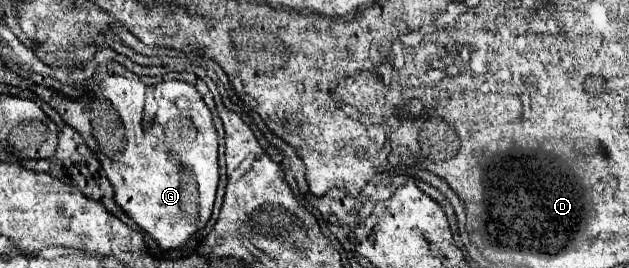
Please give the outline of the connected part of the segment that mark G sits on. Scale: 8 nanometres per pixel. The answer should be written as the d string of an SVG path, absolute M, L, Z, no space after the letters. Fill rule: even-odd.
M176 79L160 83L160 139L144 139L144 125L142 125L142 131L138 131L138 133L126 133L126 127L120 121L120 115L116 115L112 99L100 99L100 97L94 99L92 97L90 107L86 109L84 97L70 99L66 95L60 95L54 91L44 93L40 97L44 101L52 103L52 107L62 115L62 119L68 125L72 125L76 131L80 131L86 145L94 151L94 155L102 163L102 167L114 187L116 203L162 249L178 249L178 247L186 245L186 241L208 223L208 219L212 215L216 187L218 187L218 135L214 129L212 115L194 85L176 81Z

